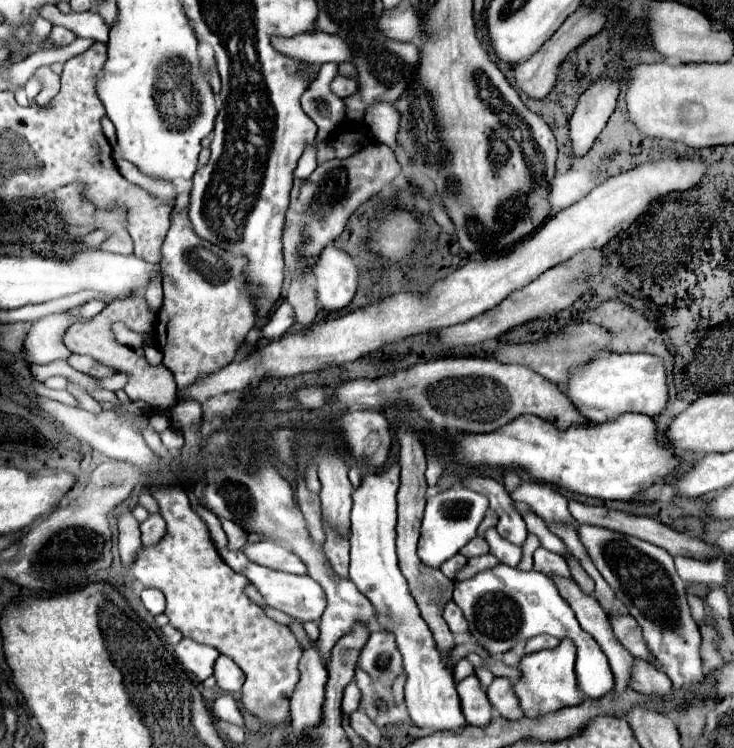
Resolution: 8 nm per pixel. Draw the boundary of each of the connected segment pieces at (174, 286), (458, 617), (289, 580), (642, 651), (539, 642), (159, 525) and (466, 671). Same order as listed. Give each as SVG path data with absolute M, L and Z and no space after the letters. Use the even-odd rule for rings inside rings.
M187 210L173 214L171 228L167 232L161 252L163 252L161 270L165 276L163 280L165 302L155 322L155 344L163 352L163 364L171 368L177 389L181 391L195 382L197 376L201 376L201 372L215 372L215 368L221 368L235 360L237 348L247 340L249 330L253 330L257 324L257 308L253 304L253 292L245 284L245 276L243 276L247 258L235 256L219 248L217 244L197 236L187 216Z
M453 600L445 606L443 618L445 618L445 622L449 624L449 630L451 630L453 634L457 634L457 632L461 632L461 634L469 634L469 630L467 630L467 620L465 620L461 608L457 608L457 604L455 604Z
M227 548L219 550L219 554L235 572L249 578L249 582L259 590L259 594L263 596L267 606L277 608L277 610L281 610L281 612L285 612L291 618L301 620L301 622L309 622L309 620L317 622L321 618L321 614L327 606L327 600L325 600L325 592L323 592L321 584L317 584L311 576L297 576L297 574L279 572L279 570L273 570L273 568L259 566L259 564L253 564L251 560L247 560L247 556L241 556L241 552L231 552Z
M609 614L609 622L611 622L611 628L613 628L613 634L631 652L633 658L643 658L643 660L653 662L649 648L645 648L641 628L639 628L637 620L633 620L633 616L629 616L629 614L621 614L621 616Z
M535 636L535 638L529 638L527 644L525 644L525 654L527 652L537 652L537 650L545 650L545 648L555 648L557 646L557 638L553 636Z
M151 514L141 524L141 540L145 546L155 546L165 534L165 520L159 514Z
M463 658L463 660L459 660L453 670L455 683L458 684L463 680L463 678L467 678L467 676L469 676L469 674L473 674L473 672L475 672L475 670L473 670L473 666L471 666L471 662L469 662L469 660L465 660L465 658Z

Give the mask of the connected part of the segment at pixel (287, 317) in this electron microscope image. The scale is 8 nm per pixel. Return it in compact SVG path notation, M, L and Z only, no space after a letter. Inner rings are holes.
M281 302L281 306L265 318L263 326L259 328L261 338L265 340L277 340L281 338L293 324L293 308L289 302Z

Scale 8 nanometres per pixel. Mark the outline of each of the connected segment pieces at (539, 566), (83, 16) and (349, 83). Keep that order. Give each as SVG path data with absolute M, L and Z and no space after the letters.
M539 546L535 550L533 558L535 558L535 566L533 568L539 570L539 572L545 572L547 576L551 576L553 572L561 572L561 576L571 576L569 568L567 568L567 562L565 562L565 558L561 554L555 554L555 552Z
M45 6L41 10L41 16L47 18L55 26L69 28L71 32L75 32L81 38L95 38L103 44L109 40L109 28L97 12L87 10L87 12L81 12L81 14L77 14L77 12L61 14L55 6Z
M337 74L331 82L331 90L333 94L337 94L339 98L345 98L345 96L351 96L353 92L357 92L357 82L351 80L351 78L345 78L341 74Z

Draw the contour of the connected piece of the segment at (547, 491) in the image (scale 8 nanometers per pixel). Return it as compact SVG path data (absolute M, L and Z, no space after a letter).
M535 480L521 482L521 486L511 494L515 502L527 504L537 516L547 522L567 522L577 524L567 508L567 498L553 490L549 484L537 484Z

